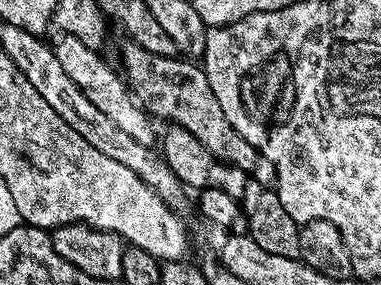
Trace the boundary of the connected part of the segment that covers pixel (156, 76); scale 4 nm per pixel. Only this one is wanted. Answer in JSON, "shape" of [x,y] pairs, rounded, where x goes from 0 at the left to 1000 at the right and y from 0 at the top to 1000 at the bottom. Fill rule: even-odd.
{"shape":[[[328,147],[315,193],[325,204],[320,263],[336,295],[360,361],[391,407],[420,418],[441,418],[459,442],[488,453],[551,537],[564,558],[588,572],[609,572],[625,593],[646,604],[654,628],[677,635],[693,656],[722,660],[724,607],[722,586],[593,425],[593,396],[583,396],[583,368],[572,368],[572,340],[562,340],[562,312],[551,312],[551,284],[541,270],[533,232],[509,225],[504,214],[486,214],[472,200],[438,207],[423,193],[394,186],[373,172],[360,151]],[[493,218],[493,221],[480,221]]]}

